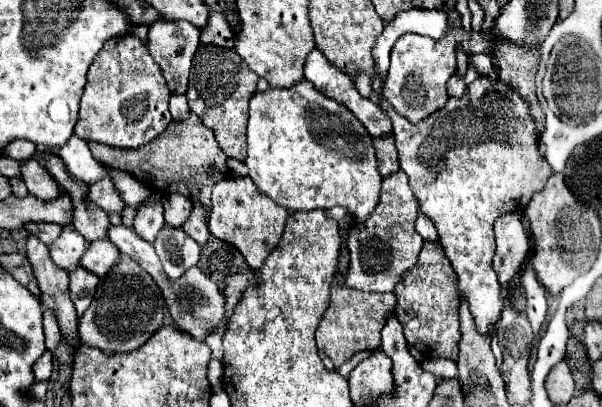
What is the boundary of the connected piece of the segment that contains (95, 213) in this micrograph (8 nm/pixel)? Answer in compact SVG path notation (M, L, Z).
M45 153L45 167L47 171L53 175L53 179L67 189L67 193L71 195L71 203L73 203L73 227L87 239L87 241L95 241L95 239L103 239L105 231L109 229L109 217L107 213L97 207L95 203L87 201L87 187L85 183L77 183L77 179L73 179L73 175L69 175L69 171L65 171L65 165L61 163L61 159L57 155Z

